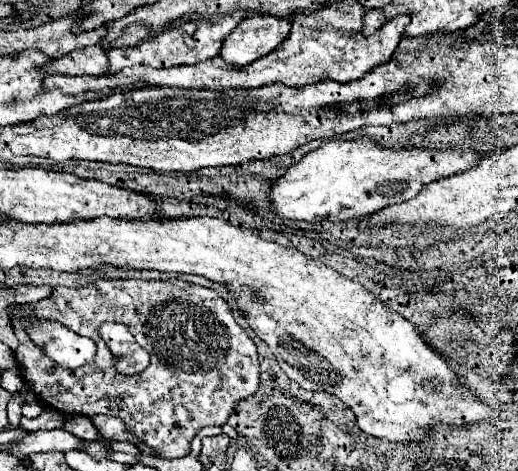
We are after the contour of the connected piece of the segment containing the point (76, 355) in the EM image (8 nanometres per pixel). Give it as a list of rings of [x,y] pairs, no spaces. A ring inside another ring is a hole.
[[[21,316],[21,324],[25,324],[25,332],[29,332],[33,344],[37,344],[45,352],[45,356],[49,356],[59,366],[79,368],[95,358],[93,340],[69,332],[63,324],[57,324],[55,320]]]

